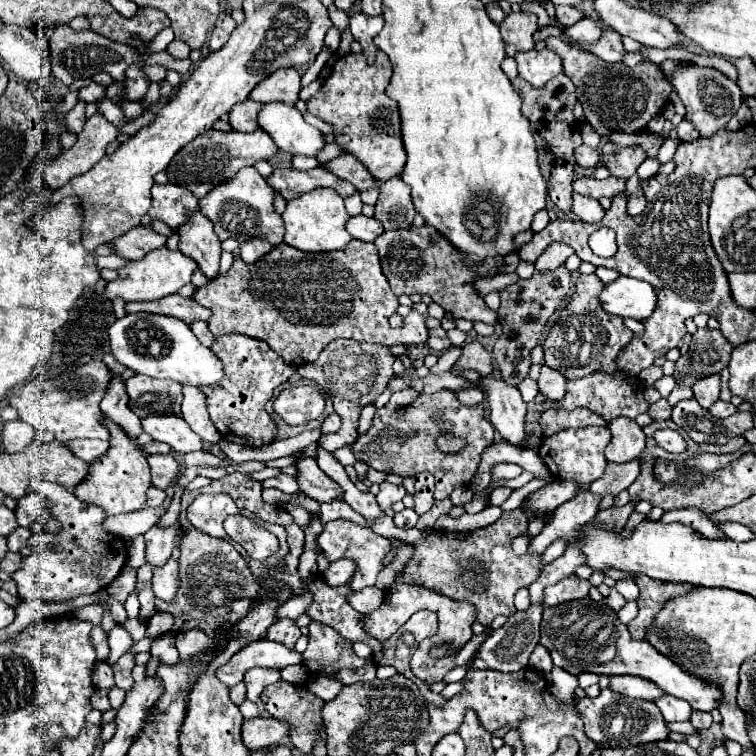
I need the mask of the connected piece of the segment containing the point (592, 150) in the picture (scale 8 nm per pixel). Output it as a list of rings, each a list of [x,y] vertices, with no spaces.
[[[580,145],[576,149],[576,163],[580,167],[598,167],[600,165],[600,153],[596,147],[588,147],[588,145]]]

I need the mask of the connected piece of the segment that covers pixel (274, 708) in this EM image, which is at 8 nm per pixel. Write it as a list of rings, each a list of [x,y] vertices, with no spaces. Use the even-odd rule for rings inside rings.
[[[278,681],[278,683],[270,685],[270,687],[266,687],[260,699],[262,699],[266,711],[274,719],[282,719],[282,721],[286,721],[290,725],[290,735],[288,737],[290,737],[292,747],[300,749],[304,755],[310,753],[314,743],[316,743],[316,737],[318,737],[316,729],[322,723],[320,711],[324,707],[324,701],[320,697],[312,695],[304,685],[292,685],[292,683],[286,683],[286,681]]]

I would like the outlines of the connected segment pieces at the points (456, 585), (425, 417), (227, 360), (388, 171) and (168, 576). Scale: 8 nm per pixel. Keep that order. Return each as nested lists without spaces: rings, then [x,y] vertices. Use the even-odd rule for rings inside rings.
[[[514,509],[514,511],[504,511],[502,517],[486,527],[486,529],[478,529],[472,533],[446,533],[446,531],[434,531],[428,537],[420,537],[416,539],[412,545],[412,549],[416,549],[416,553],[412,555],[412,561],[408,561],[404,573],[396,575],[396,583],[408,583],[408,585],[420,585],[420,587],[428,587],[444,597],[450,597],[454,601],[468,601],[476,607],[478,615],[476,621],[482,623],[484,627],[488,627],[492,623],[492,619],[496,615],[514,615],[516,607],[514,597],[518,589],[528,587],[538,575],[540,575],[540,557],[542,555],[514,555],[510,541],[522,533],[526,533],[528,527],[528,517],[524,515],[522,509]]]
[[[438,391],[432,395],[420,395],[414,403],[398,411],[388,411],[384,407],[378,409],[372,419],[372,427],[364,435],[360,435],[352,445],[352,453],[356,461],[364,461],[372,469],[396,473],[402,477],[414,477],[414,473],[430,471],[436,479],[434,499],[446,499],[456,487],[470,483],[470,479],[478,469],[482,451],[492,441],[494,441],[494,427],[484,417],[482,405],[464,407],[456,399],[454,391]],[[434,415],[442,415],[442,421],[436,421]],[[442,431],[462,437],[466,443],[464,449],[454,455],[442,453],[434,443],[434,439]]]
[[[246,335],[218,337],[210,349],[220,357],[224,377],[216,385],[202,389],[202,393],[206,393],[210,421],[218,429],[220,437],[246,447],[264,447],[272,443],[276,439],[276,423],[266,413],[266,403],[272,399],[274,389],[296,373],[296,367],[280,359],[264,341]]]
[[[378,51],[372,65],[366,63],[362,53],[348,53],[334,63],[332,73],[322,83],[320,91],[306,101],[312,115],[334,127],[336,143],[344,149],[344,153],[358,157],[358,161],[368,167],[372,177],[382,183],[400,175],[406,165],[398,105],[384,93],[390,77],[392,65],[386,53]]]
[[[170,557],[160,569],[152,571],[152,591],[162,601],[174,601],[178,581],[178,561],[174,557]]]

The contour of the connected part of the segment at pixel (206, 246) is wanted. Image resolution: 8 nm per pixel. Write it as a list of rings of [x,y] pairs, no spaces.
[[[196,211],[190,215],[190,221],[178,229],[178,233],[180,233],[180,251],[192,257],[208,279],[216,279],[222,249],[220,239],[212,229],[212,223],[200,211]]]

